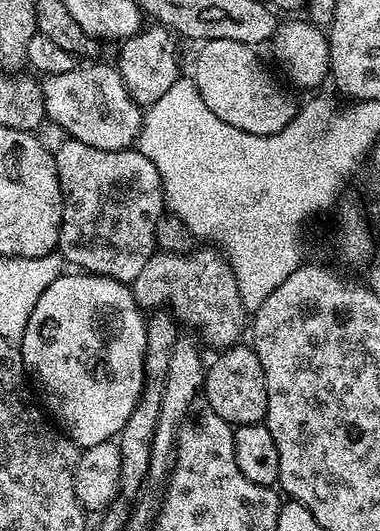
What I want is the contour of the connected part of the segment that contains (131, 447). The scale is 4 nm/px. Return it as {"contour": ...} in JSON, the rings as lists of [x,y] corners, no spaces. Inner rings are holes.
{"contour":[[[165,308],[156,309],[147,314],[144,326],[146,327],[146,355],[144,357],[144,390],[126,421],[126,427],[118,435],[120,454],[122,455],[121,486],[125,490],[136,489],[140,484],[148,481],[150,467],[150,451],[154,447],[154,435],[158,427],[158,415],[162,411],[162,397],[164,382],[170,367],[170,355],[174,351],[174,343],[182,336],[181,326],[173,313]]]}

